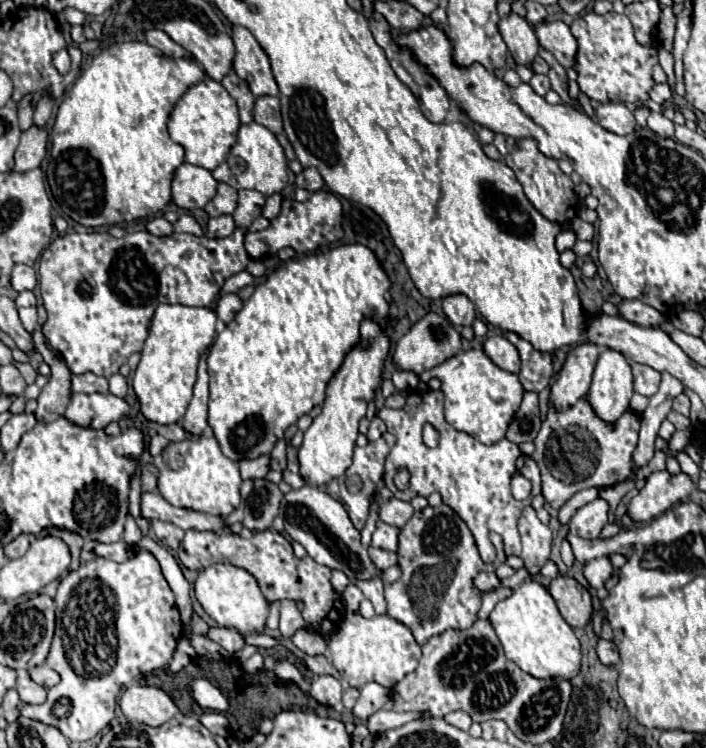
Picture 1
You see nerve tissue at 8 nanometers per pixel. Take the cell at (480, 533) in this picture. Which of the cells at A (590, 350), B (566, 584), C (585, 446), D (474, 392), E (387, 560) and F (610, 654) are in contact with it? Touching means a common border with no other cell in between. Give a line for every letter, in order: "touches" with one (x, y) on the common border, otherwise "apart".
A: apart
B: apart
C: touches (539, 471)
D: touches (463, 431)
E: apart
F: apart

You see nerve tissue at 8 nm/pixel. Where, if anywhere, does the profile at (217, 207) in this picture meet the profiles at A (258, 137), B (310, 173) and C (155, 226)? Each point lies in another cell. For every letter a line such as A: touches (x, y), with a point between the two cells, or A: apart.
A: touches (229, 185)
B: apart
C: apart

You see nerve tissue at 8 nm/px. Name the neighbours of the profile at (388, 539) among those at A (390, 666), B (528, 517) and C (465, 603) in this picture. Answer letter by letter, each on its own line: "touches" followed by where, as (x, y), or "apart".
A: apart
B: apart
C: touches (398, 539)

